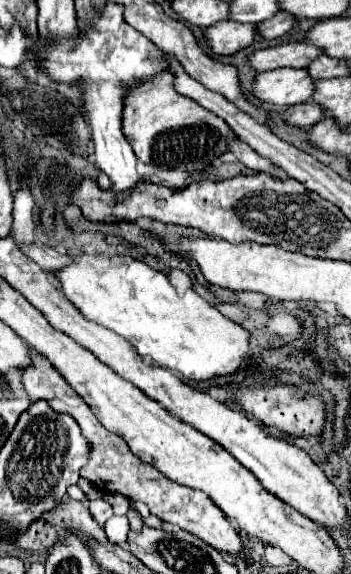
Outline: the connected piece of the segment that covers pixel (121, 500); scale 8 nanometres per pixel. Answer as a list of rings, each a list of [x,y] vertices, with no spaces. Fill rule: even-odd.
[[[109,493],[109,495],[105,495],[105,499],[109,500],[109,504],[112,504],[112,507],[115,508],[114,511],[117,515],[126,515],[129,509],[130,500],[128,502],[128,499],[126,499],[126,497],[122,496],[121,494]]]

